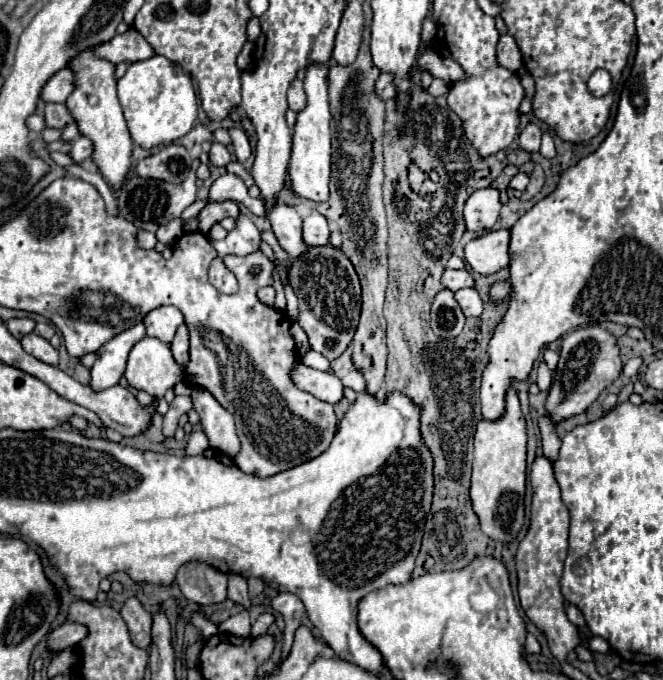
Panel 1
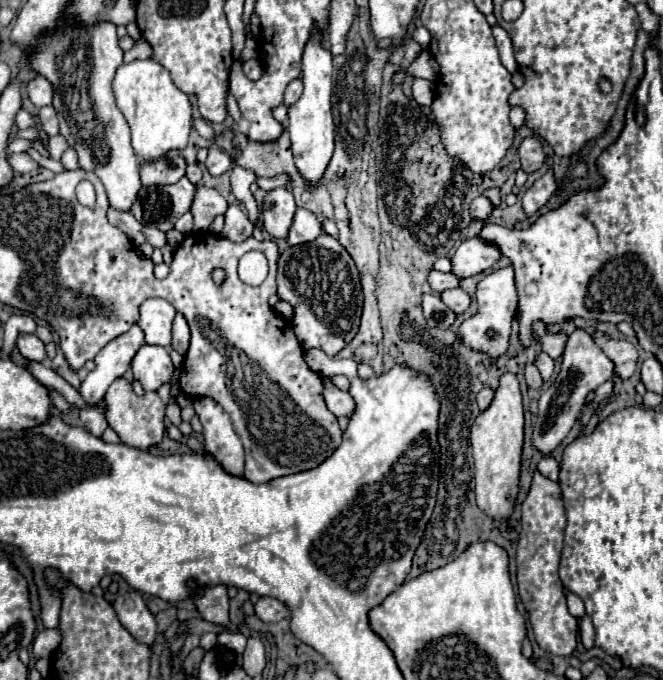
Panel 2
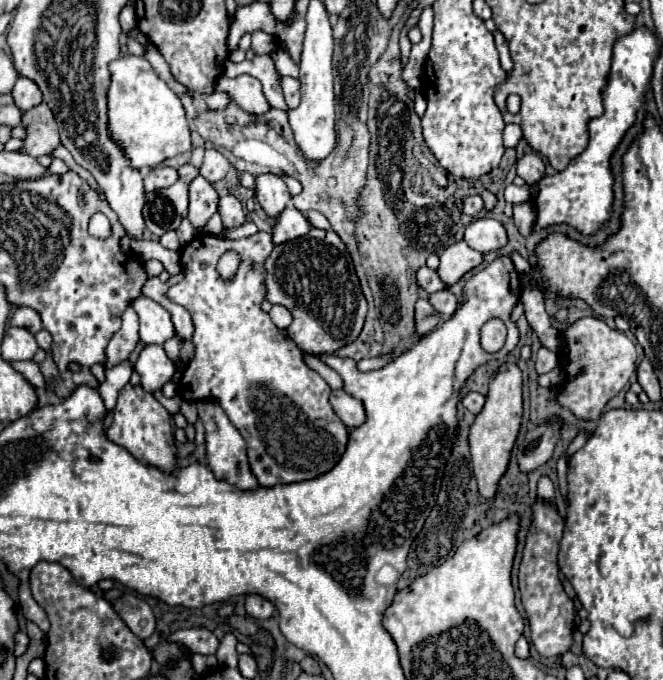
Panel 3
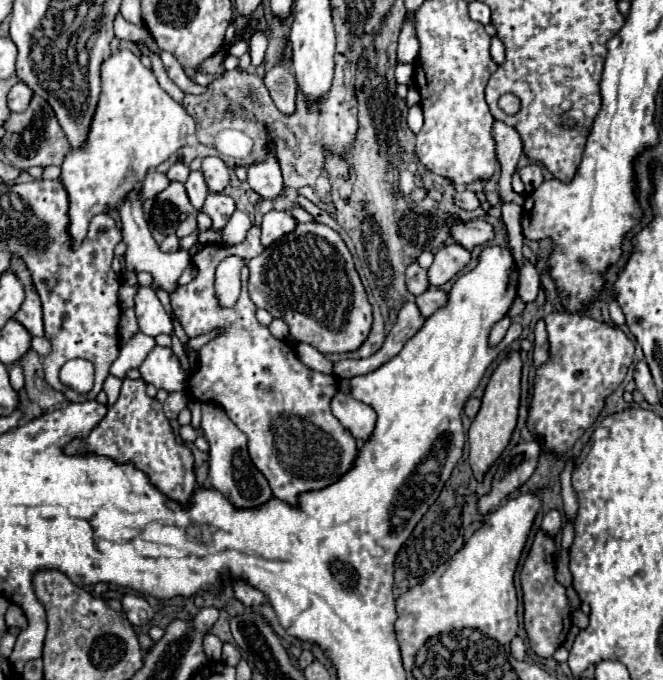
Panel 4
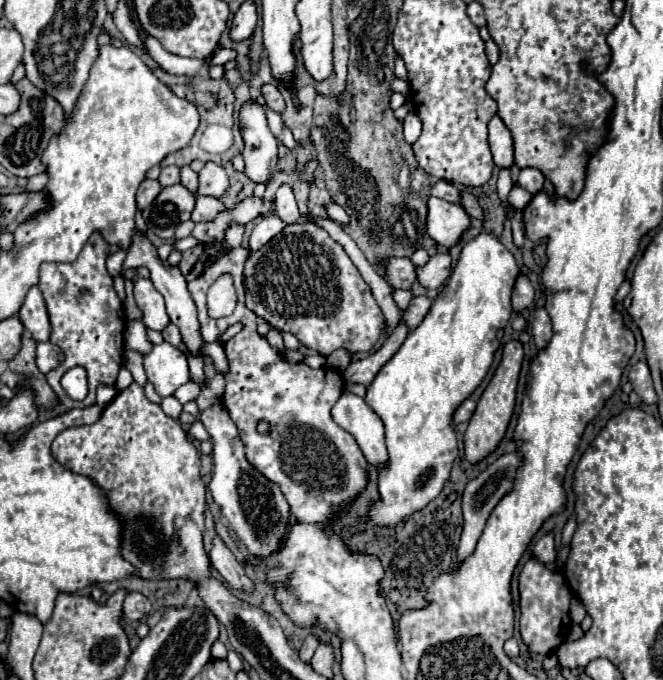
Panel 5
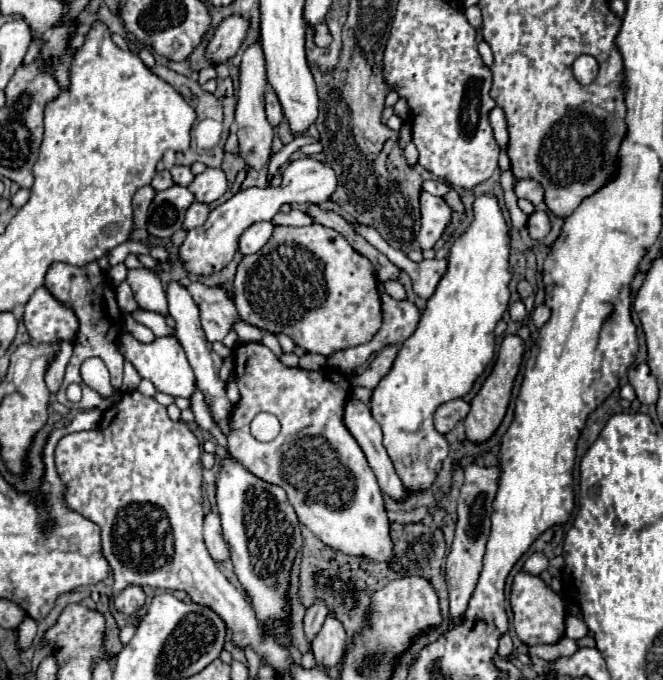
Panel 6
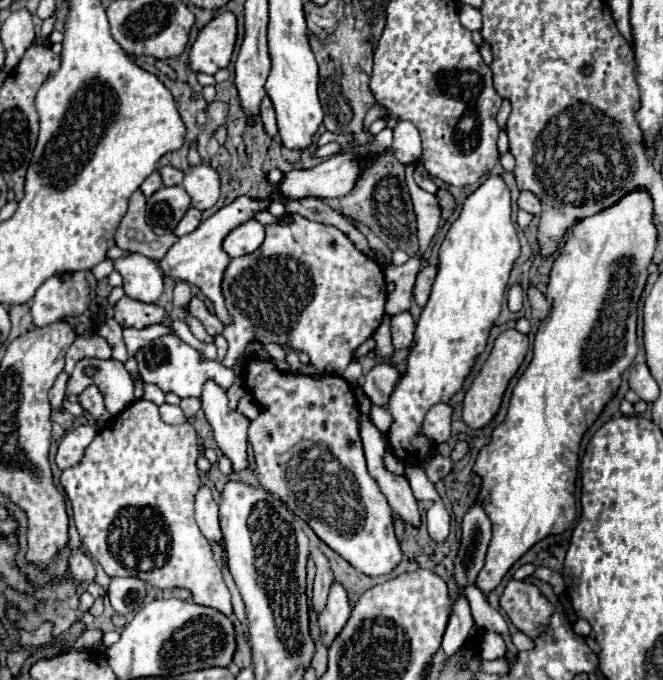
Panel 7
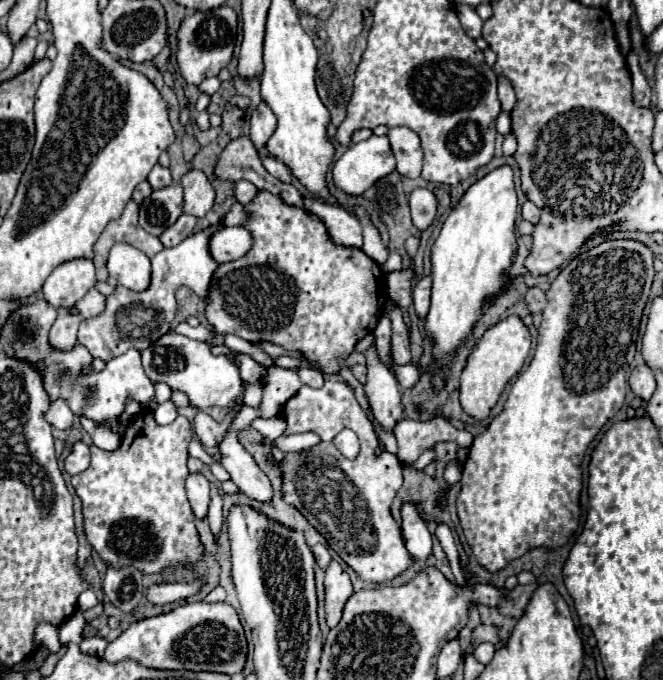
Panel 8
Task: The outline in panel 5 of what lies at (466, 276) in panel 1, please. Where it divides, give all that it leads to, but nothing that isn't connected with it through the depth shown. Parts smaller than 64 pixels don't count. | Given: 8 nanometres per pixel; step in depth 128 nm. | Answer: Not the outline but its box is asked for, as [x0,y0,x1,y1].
[388,258,418,290]

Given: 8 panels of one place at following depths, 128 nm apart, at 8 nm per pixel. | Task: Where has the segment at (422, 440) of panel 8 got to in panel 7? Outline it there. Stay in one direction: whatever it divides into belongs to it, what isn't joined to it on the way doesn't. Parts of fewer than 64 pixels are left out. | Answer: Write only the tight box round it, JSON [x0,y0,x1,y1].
[370,402,454,444]

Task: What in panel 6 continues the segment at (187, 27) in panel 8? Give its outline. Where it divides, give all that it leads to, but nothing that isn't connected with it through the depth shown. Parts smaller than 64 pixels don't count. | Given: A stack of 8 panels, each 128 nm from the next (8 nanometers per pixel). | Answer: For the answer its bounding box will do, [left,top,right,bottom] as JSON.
[206,16,250,64]

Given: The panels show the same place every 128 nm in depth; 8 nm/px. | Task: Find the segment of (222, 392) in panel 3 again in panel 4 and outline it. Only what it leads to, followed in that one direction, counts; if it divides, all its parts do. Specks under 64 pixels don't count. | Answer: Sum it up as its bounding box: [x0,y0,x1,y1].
[170,226,358,504]

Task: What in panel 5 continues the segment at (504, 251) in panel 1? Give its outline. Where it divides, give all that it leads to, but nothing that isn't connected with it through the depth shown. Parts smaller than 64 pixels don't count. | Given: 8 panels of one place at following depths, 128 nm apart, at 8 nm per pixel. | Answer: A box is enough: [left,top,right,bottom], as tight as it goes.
[416,252,452,288]

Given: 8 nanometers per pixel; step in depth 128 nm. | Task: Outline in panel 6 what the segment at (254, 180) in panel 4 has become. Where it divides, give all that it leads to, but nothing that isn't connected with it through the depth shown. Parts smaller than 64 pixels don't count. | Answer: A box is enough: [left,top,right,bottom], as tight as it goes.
[236,44,274,170]

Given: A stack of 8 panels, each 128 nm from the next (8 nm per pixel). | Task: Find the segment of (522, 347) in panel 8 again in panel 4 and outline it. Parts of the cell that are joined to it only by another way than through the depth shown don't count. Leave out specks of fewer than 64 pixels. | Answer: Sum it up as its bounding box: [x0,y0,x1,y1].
[468,352,522,482]

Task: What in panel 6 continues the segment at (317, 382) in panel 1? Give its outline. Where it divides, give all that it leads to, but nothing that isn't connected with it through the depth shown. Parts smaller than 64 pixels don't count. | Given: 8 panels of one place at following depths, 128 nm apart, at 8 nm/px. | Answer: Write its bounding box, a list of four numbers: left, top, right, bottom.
[344,396,408,500]

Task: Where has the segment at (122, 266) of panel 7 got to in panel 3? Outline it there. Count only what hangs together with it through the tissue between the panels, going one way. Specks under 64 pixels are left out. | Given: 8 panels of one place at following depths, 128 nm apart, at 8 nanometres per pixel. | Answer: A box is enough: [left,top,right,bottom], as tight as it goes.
[132,296,174,344]

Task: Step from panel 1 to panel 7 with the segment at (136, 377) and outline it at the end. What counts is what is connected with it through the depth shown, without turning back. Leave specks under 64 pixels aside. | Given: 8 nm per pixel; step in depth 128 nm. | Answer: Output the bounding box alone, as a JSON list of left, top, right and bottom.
[134,334,236,398]

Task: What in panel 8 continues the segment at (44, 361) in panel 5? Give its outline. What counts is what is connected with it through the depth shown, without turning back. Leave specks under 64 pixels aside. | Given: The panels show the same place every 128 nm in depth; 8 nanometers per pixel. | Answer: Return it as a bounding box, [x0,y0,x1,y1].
[46,398,74,430]

